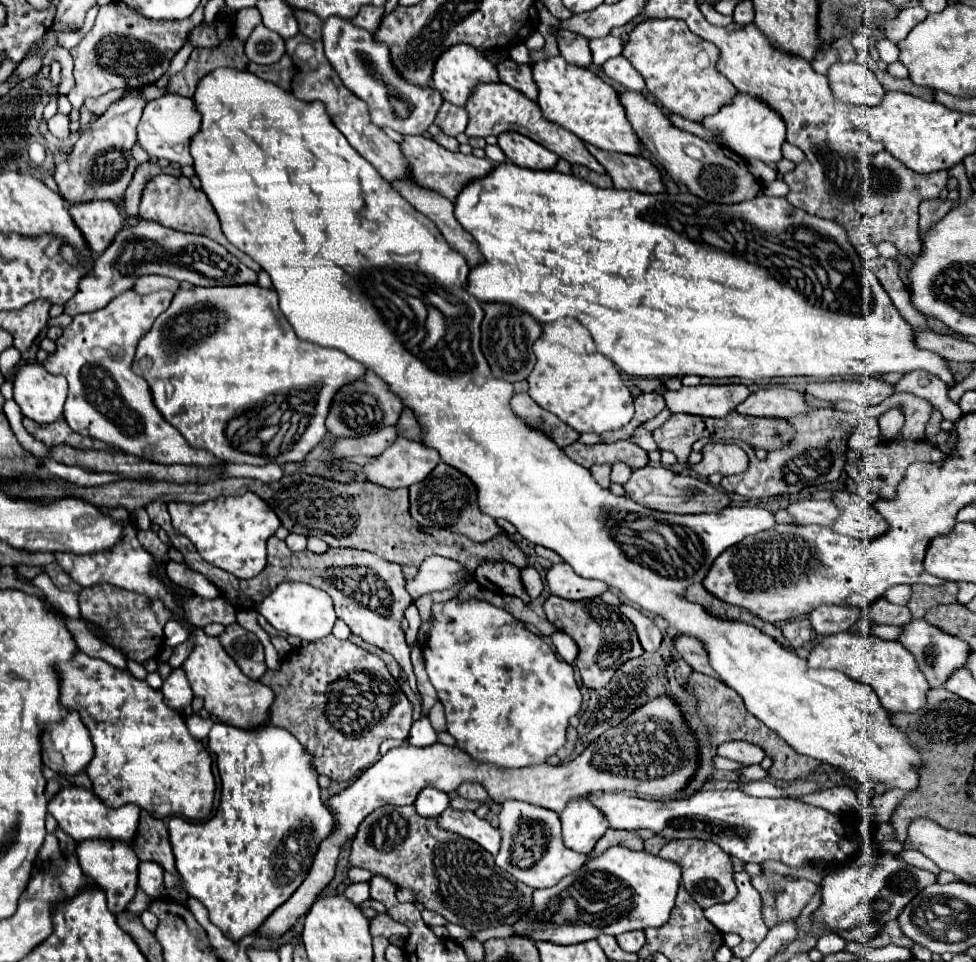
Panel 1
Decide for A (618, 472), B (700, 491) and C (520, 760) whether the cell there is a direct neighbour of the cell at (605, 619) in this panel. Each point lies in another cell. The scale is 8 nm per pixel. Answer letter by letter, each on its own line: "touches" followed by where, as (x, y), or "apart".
A: apart
B: apart
C: touches (576, 672)

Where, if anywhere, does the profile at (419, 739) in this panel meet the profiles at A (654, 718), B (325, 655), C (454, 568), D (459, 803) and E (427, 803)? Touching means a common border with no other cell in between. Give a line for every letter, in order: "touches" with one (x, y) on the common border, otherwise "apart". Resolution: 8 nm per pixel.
A: touches (421, 746)
B: touches (409, 732)
C: apart
D: apart
E: apart

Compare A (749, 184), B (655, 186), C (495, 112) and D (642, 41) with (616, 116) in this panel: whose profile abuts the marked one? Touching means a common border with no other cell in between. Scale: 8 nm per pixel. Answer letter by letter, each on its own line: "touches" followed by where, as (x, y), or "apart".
A: touches (629, 121)
B: touches (611, 151)
C: touches (559, 124)
D: apart

